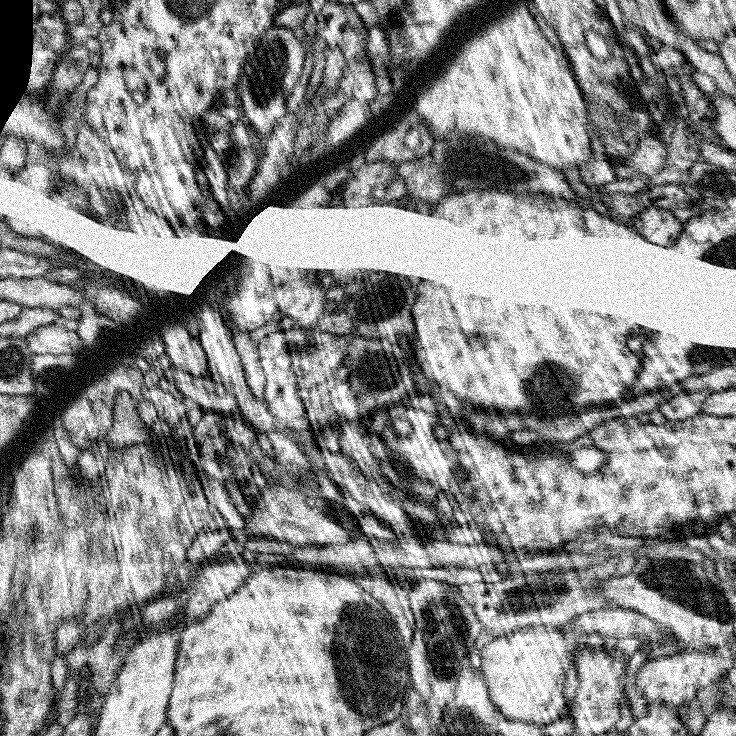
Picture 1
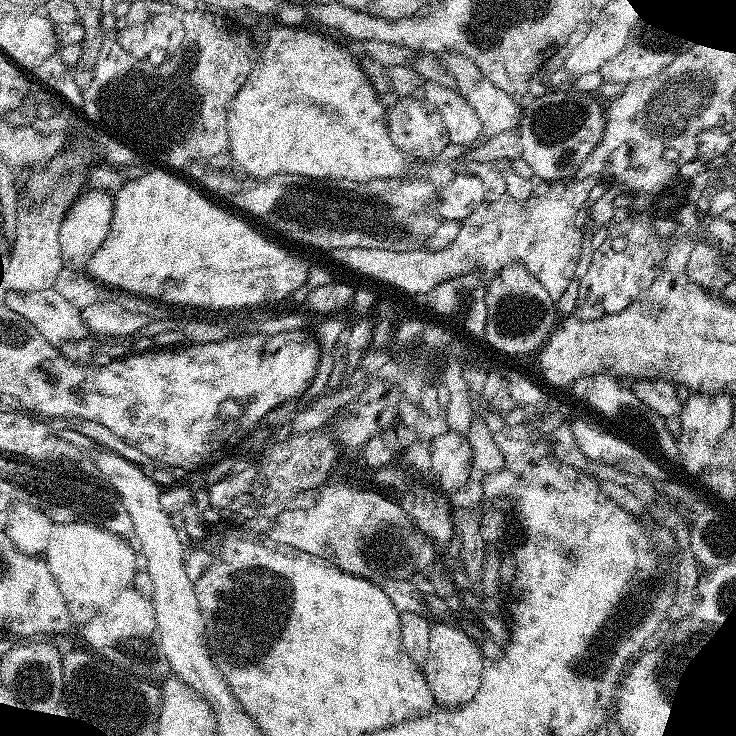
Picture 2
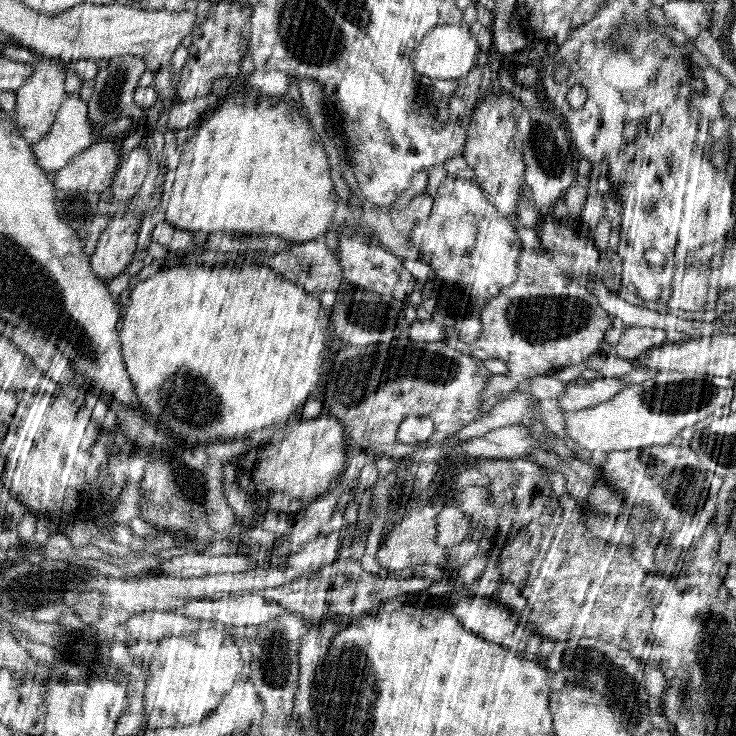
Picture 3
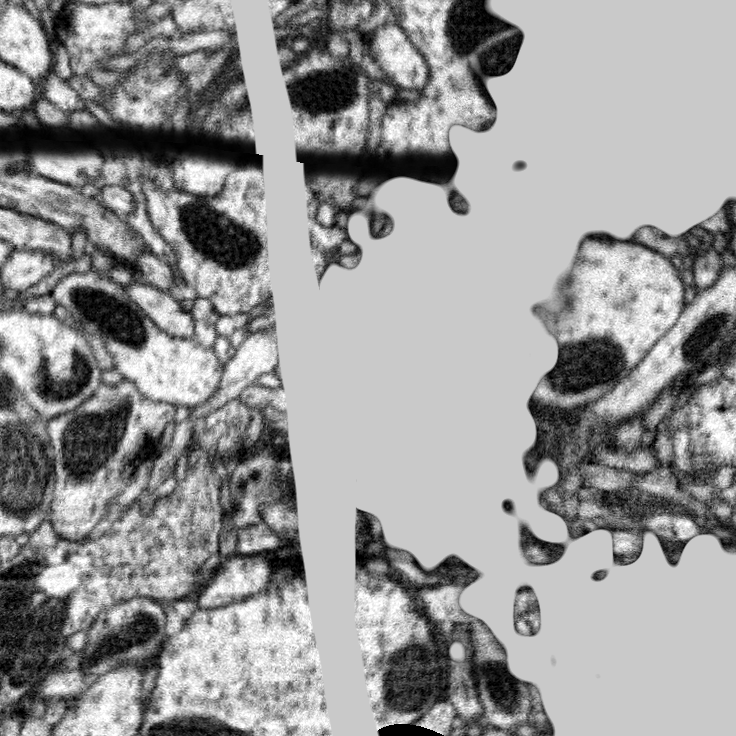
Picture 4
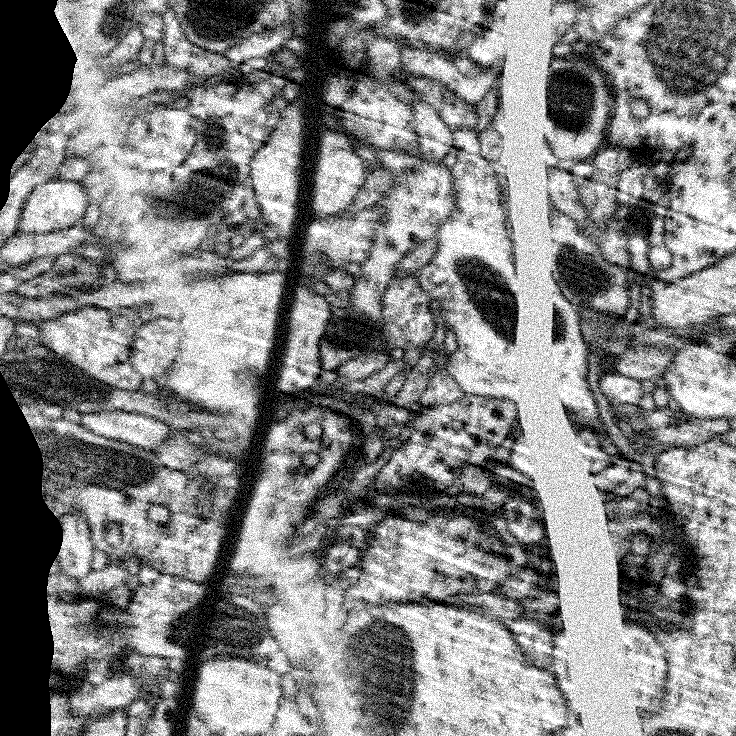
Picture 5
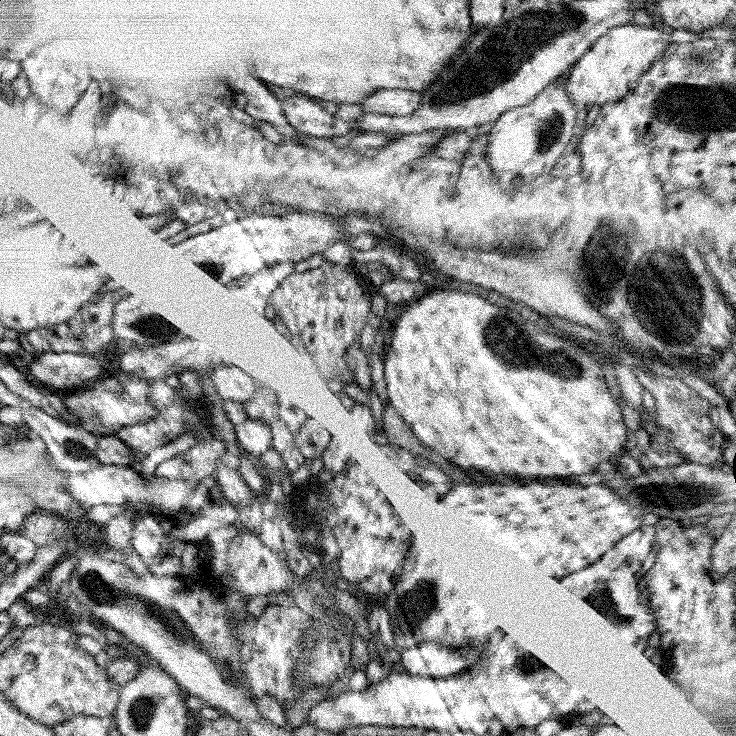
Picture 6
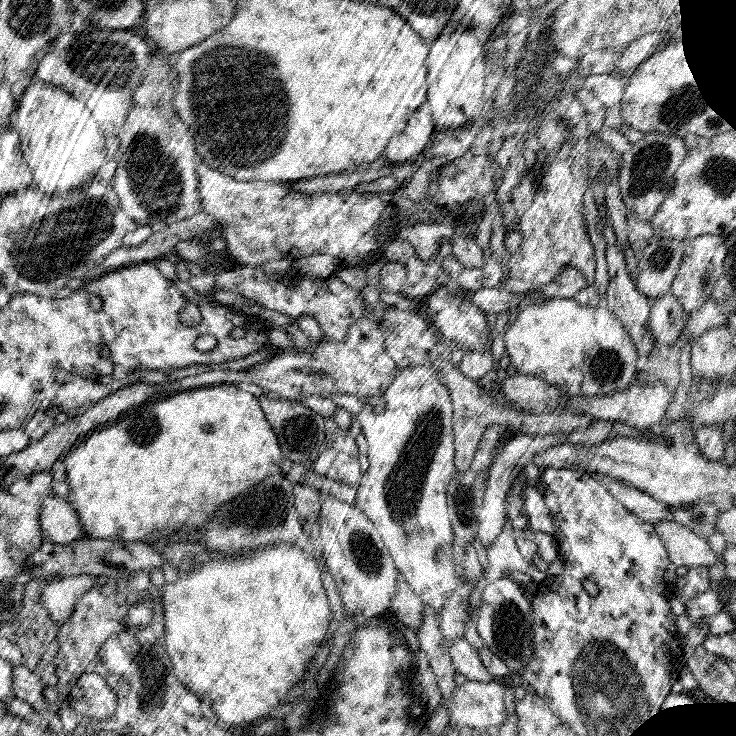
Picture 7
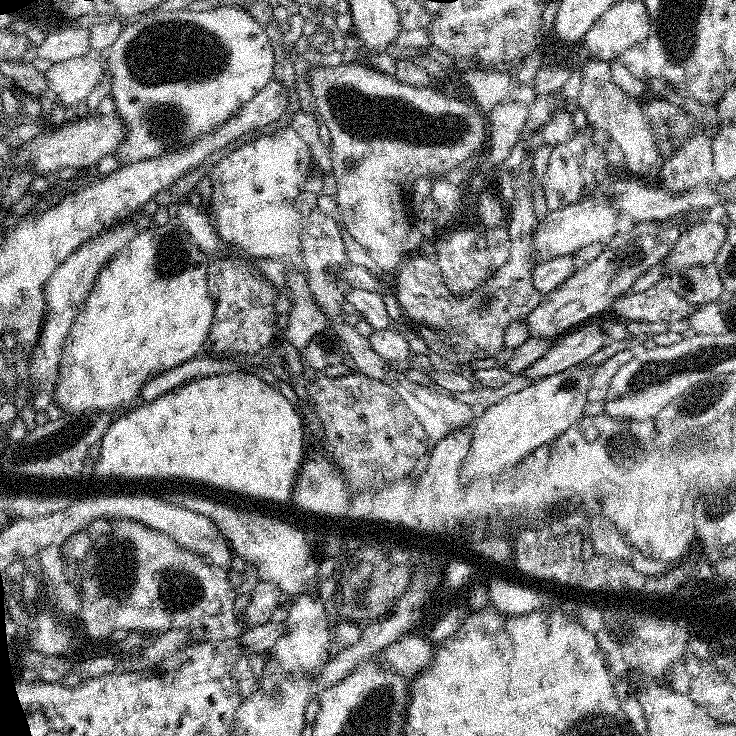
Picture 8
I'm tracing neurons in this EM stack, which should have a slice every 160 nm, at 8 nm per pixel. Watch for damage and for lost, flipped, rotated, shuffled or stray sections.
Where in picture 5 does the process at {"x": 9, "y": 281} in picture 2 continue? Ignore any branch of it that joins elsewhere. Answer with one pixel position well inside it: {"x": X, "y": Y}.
{"x": 98, "y": 341}

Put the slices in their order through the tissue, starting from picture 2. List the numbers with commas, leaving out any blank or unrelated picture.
2, 5, 7, 1, 3, 4, 8, 6

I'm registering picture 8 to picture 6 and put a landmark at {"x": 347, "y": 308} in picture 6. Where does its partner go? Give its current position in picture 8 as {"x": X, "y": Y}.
{"x": 368, "y": 433}

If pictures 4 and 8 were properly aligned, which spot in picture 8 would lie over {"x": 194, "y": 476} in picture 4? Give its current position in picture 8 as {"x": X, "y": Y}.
{"x": 546, "y": 530}

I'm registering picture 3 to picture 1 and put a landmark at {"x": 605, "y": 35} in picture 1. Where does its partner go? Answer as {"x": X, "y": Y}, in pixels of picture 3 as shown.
{"x": 172, "y": 76}

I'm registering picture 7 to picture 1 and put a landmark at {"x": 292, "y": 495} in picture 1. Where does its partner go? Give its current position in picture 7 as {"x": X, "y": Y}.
{"x": 332, "y": 251}

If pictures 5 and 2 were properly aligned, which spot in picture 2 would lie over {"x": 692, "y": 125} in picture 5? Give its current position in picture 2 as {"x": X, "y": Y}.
{"x": 647, "y": 173}

